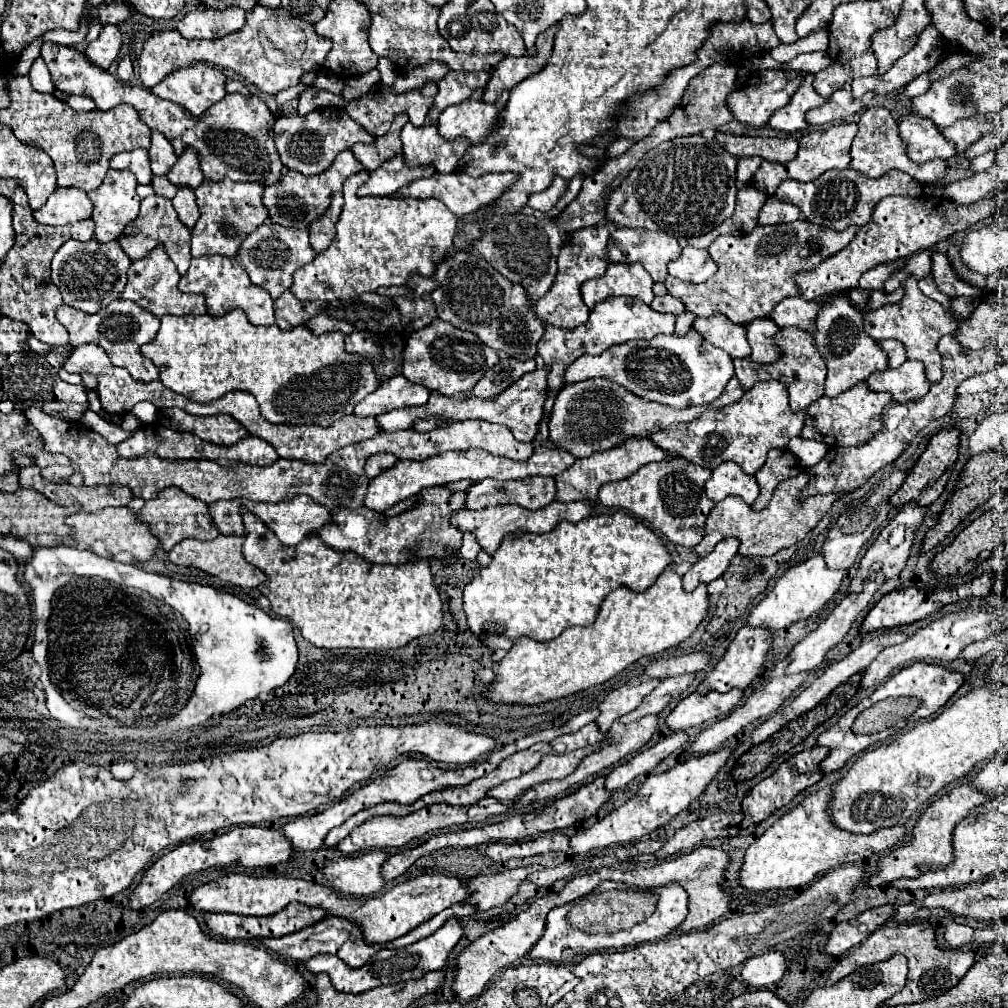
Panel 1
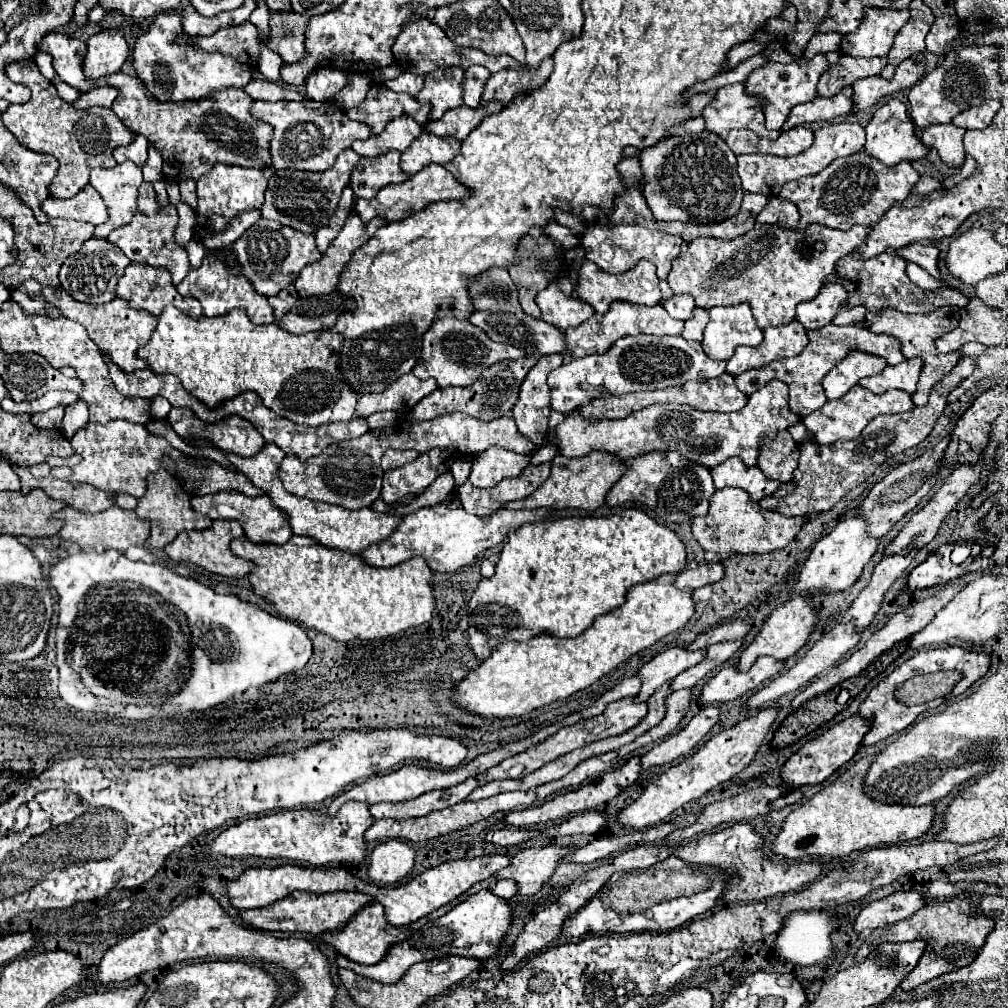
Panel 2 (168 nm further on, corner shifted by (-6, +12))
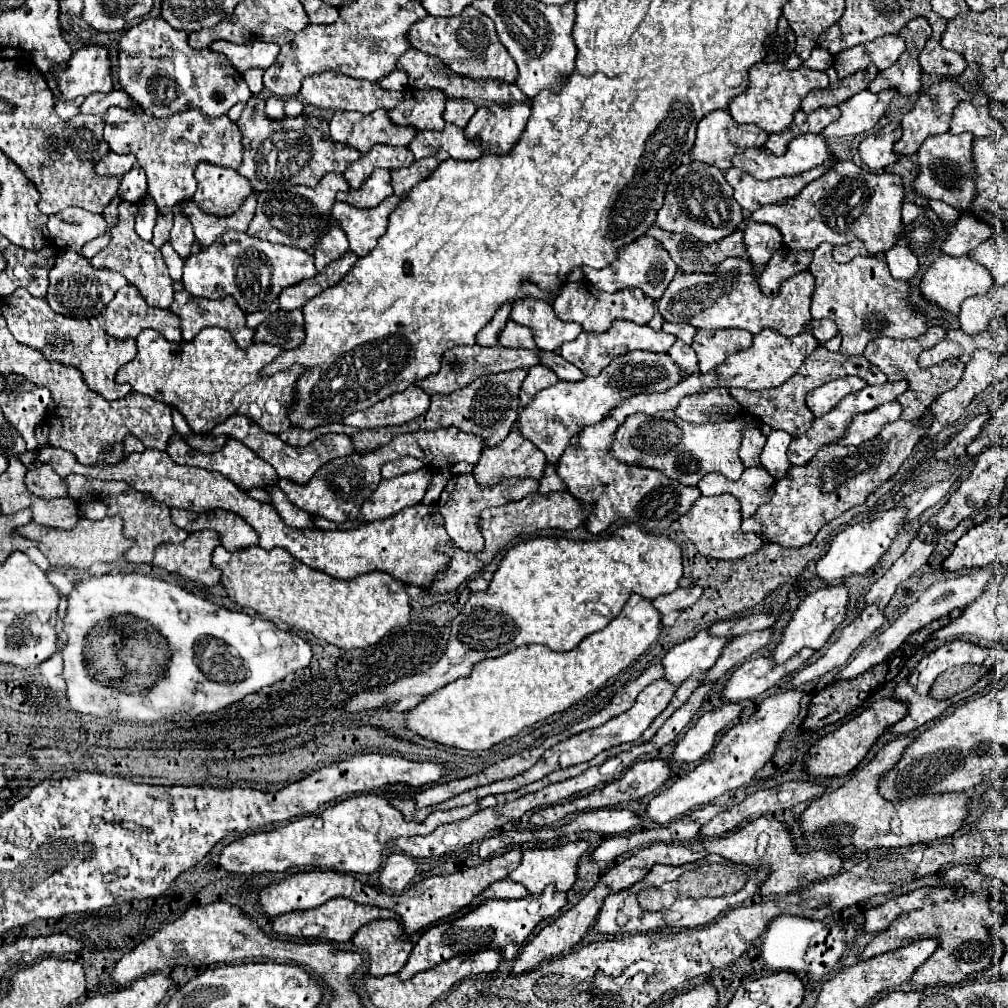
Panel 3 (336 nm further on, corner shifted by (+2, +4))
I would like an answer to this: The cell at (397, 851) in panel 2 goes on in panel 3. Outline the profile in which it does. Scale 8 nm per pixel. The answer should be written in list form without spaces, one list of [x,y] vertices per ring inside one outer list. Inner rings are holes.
[[[391,853],[387,855],[387,861],[379,873],[379,885],[385,891],[401,893],[417,873],[417,863],[403,855],[403,853]]]

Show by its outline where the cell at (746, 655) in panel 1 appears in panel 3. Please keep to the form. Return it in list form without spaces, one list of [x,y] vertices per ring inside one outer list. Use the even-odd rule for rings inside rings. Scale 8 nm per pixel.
[[[843,585],[825,587],[815,593],[809,593],[791,615],[787,627],[783,629],[779,645],[769,653],[769,659],[773,663],[785,663],[791,655],[801,651],[803,647],[809,647],[813,651],[821,649],[827,643],[829,635],[835,631],[835,627],[845,619],[845,607],[847,607],[847,589]]]

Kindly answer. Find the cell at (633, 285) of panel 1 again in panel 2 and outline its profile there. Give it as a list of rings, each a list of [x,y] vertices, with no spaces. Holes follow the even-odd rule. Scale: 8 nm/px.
[[[585,261],[579,267],[579,279],[577,279],[577,285],[573,289],[573,297],[589,303],[595,309],[595,313],[607,313],[611,303],[615,303],[615,301],[657,305],[661,299],[661,291],[659,291],[659,279],[655,275],[655,265],[649,261],[641,261],[639,265],[635,265],[633,269],[629,269],[627,273],[621,273],[621,275],[605,273],[599,267],[595,267],[591,261]]]

